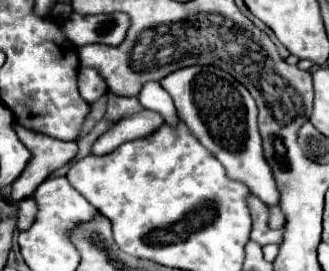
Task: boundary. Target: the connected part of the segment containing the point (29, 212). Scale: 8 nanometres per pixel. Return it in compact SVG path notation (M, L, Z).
M24 199L24 201L18 203L18 209L20 209L20 213L18 213L18 229L24 231L24 229L28 229L28 225L34 223L36 203L34 203L34 199Z

